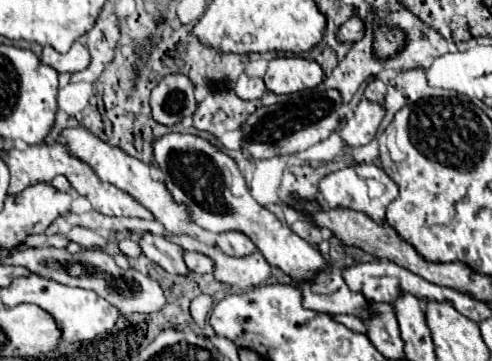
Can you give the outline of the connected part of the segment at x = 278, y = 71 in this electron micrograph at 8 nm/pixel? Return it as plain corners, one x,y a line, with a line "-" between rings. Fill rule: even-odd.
274,57
268,61
264,83
268,91
284,95
312,89
324,81
324,69
304,57

